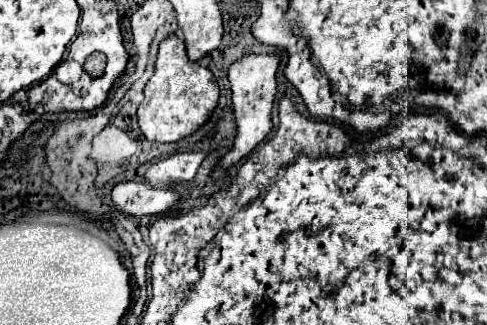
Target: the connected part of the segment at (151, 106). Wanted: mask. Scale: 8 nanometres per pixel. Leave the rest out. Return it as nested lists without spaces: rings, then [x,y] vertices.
[[[169,34],[159,44],[155,72],[145,84],[145,100],[137,108],[139,128],[147,140],[155,142],[181,140],[183,136],[195,132],[201,124],[209,120],[209,114],[217,106],[217,98],[219,88],[211,70],[207,70],[199,62],[189,60],[185,44],[175,34]]]

